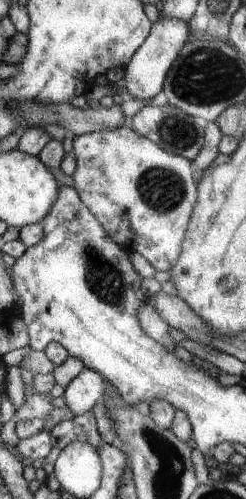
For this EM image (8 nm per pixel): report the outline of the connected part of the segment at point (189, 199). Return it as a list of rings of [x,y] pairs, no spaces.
[[[128,124],[75,135],[72,143],[76,157],[74,189],[112,241],[129,252],[140,253],[156,271],[171,270],[183,253],[183,241],[198,203],[199,183],[194,179],[192,162],[168,153]]]

